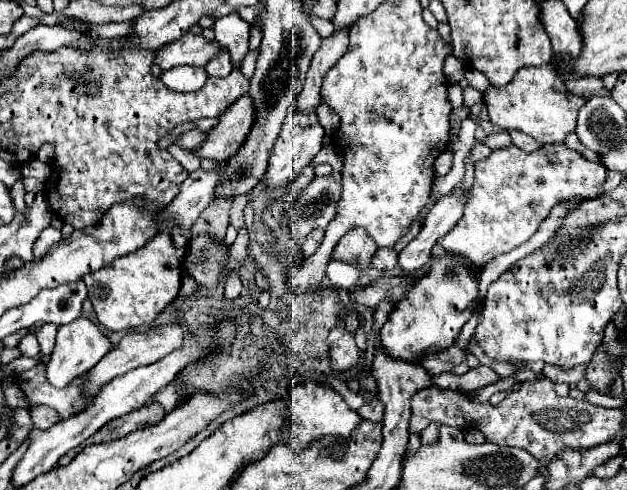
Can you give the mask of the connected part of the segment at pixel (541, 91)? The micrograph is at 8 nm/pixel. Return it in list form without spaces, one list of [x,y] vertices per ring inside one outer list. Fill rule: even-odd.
[[[543,64],[535,68],[519,68],[513,80],[505,86],[489,84],[483,92],[485,106],[489,110],[489,120],[503,130],[521,130],[533,136],[539,144],[563,142],[567,134],[575,132],[575,120],[579,108],[585,104],[583,98],[567,92],[563,78],[557,74],[553,64]]]

